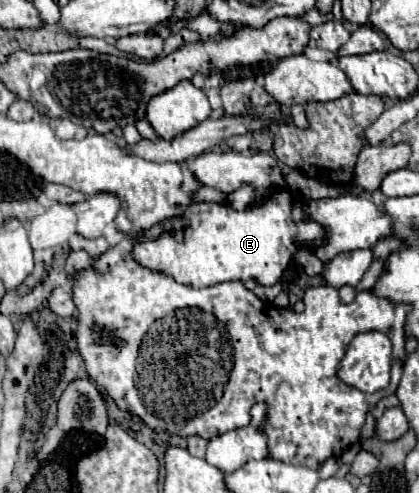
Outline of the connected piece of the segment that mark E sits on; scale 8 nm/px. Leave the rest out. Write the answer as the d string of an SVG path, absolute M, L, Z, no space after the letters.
M276 191L268 201L260 205L252 205L244 211L232 209L228 203L192 203L184 217L190 221L186 229L180 233L166 233L160 239L144 241L134 245L134 257L140 265L150 267L154 271L164 271L172 275L178 283L192 285L192 287L210 287L224 281L248 281L256 279L260 285L276 285L282 273L292 265L292 257L296 253L296 245L306 245L316 249L324 243L326 231L316 223L310 221L304 213L304 205L296 199L290 199L288 191Z

